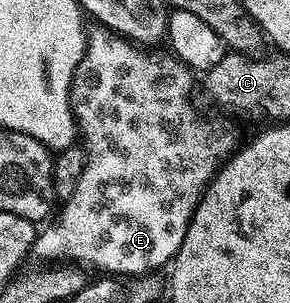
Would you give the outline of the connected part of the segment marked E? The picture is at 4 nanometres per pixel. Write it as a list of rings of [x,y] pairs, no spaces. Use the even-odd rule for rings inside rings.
[[[96,25],[87,36],[87,47],[83,49],[83,58],[79,61],[79,67],[75,69],[75,76],[71,80],[71,113],[75,115],[75,124],[78,137],[81,139],[83,151],[87,153],[85,168],[81,172],[81,180],[77,180],[77,188],[73,196],[69,196],[63,203],[63,211],[59,214],[59,222],[52,226],[44,225],[38,231],[33,247],[34,257],[47,258],[43,260],[68,260],[73,264],[88,262],[91,266],[97,266],[111,276],[119,274],[131,274],[130,276],[147,276],[158,266],[166,267],[175,257],[175,253],[181,248],[181,240],[185,240],[185,232],[191,223],[193,212],[197,204],[207,191],[210,184],[219,173],[225,160],[230,159],[237,143],[227,135],[227,126],[223,122],[206,122],[195,111],[191,103],[191,89],[195,82],[193,72],[184,62],[170,52],[155,50],[159,48],[144,48],[136,44],[130,38],[123,37],[119,33],[108,29],[106,26]]]

